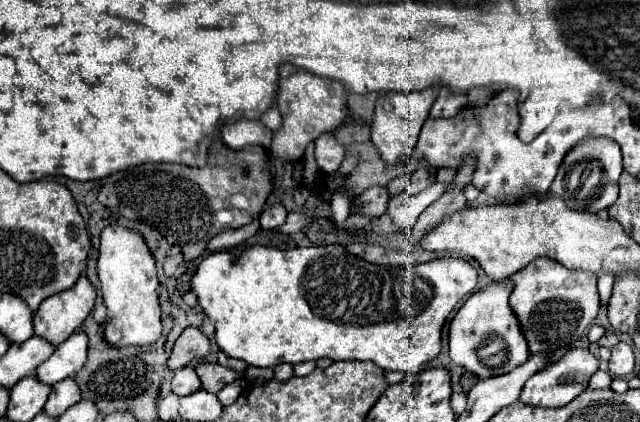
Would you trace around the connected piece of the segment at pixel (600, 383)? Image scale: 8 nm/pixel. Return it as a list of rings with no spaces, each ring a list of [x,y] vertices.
[[[597,371],[589,381],[589,389],[607,389],[609,385],[611,385],[611,375],[607,371]]]

